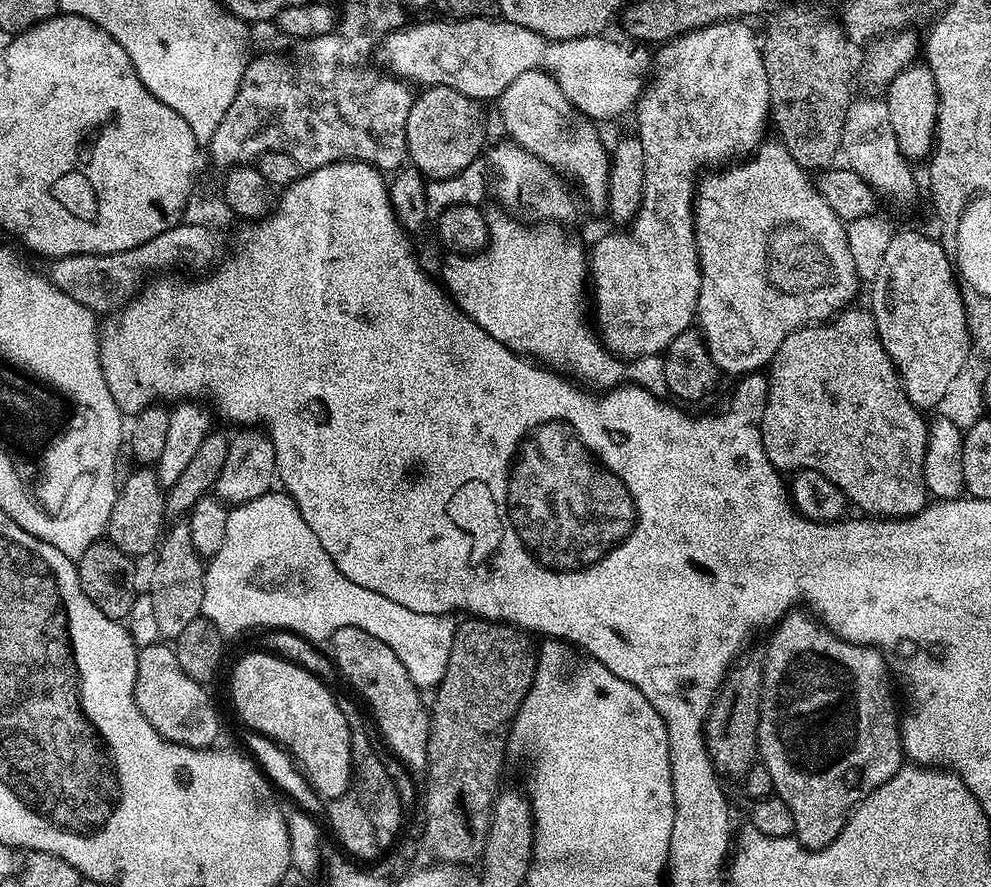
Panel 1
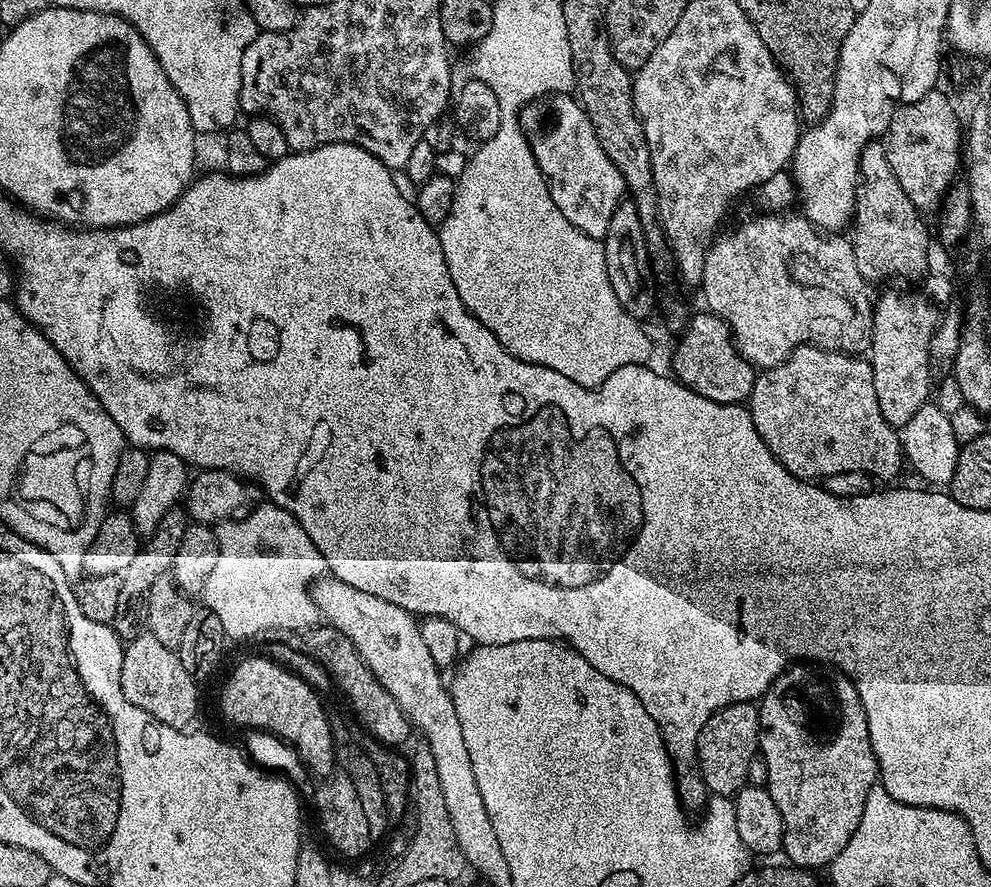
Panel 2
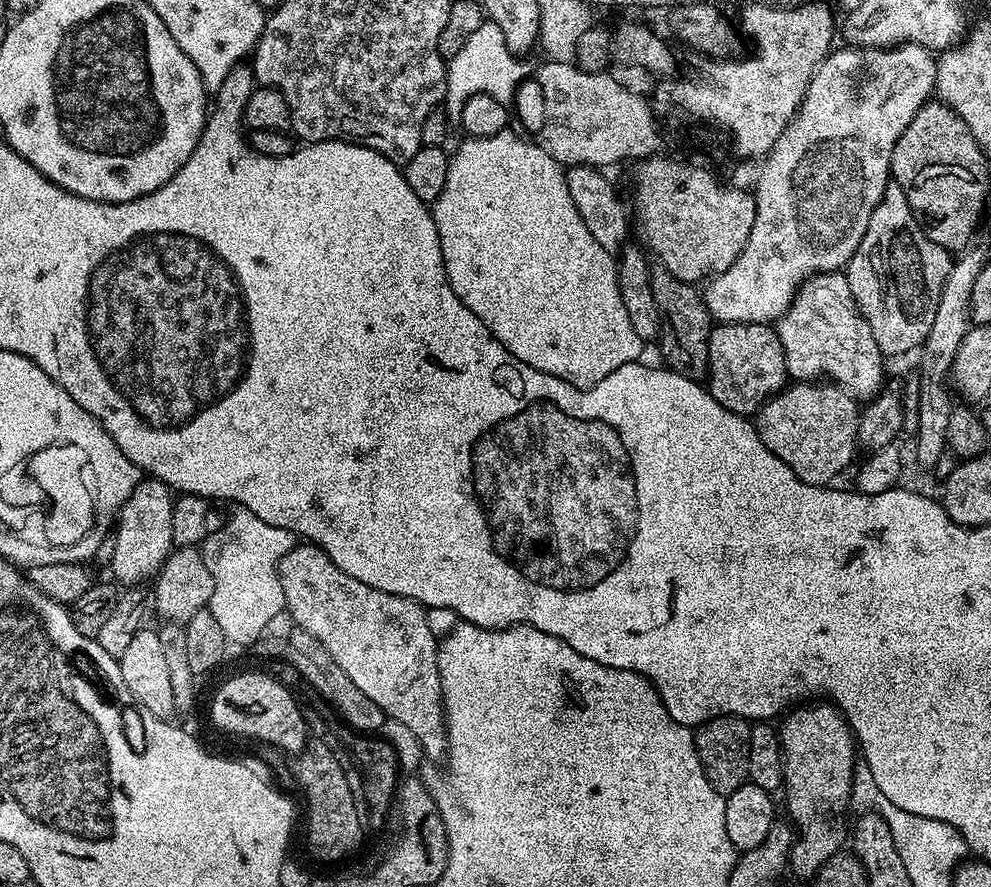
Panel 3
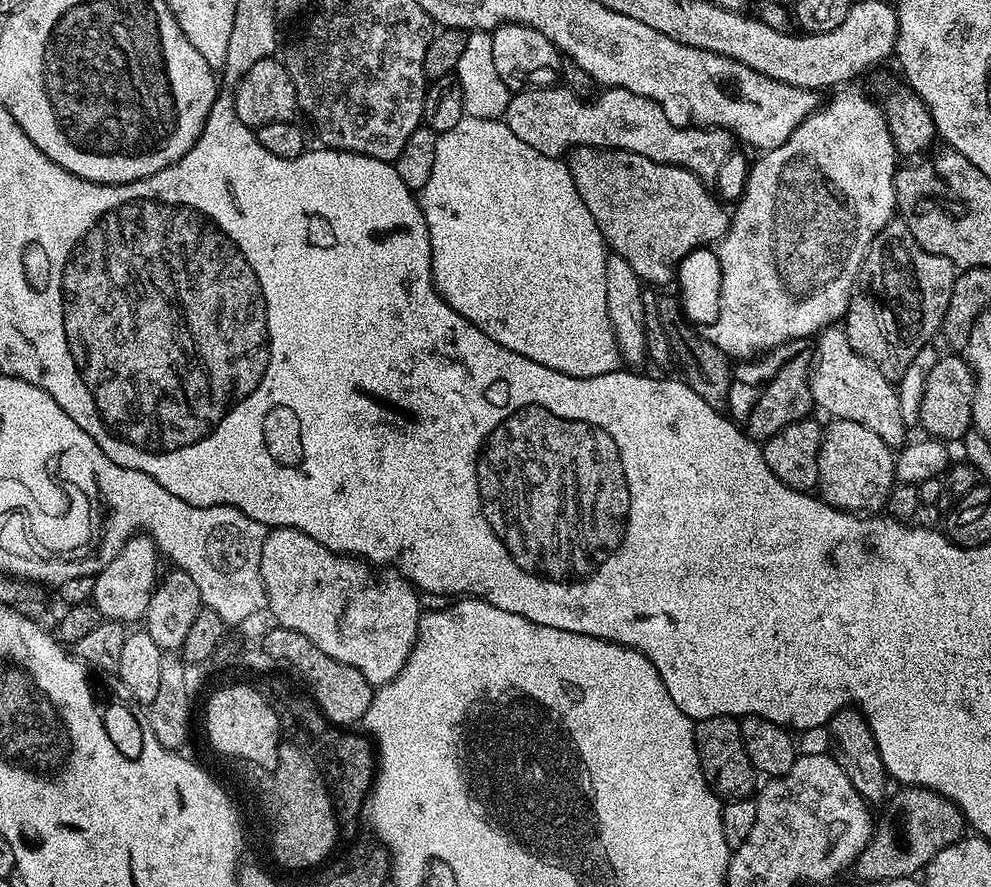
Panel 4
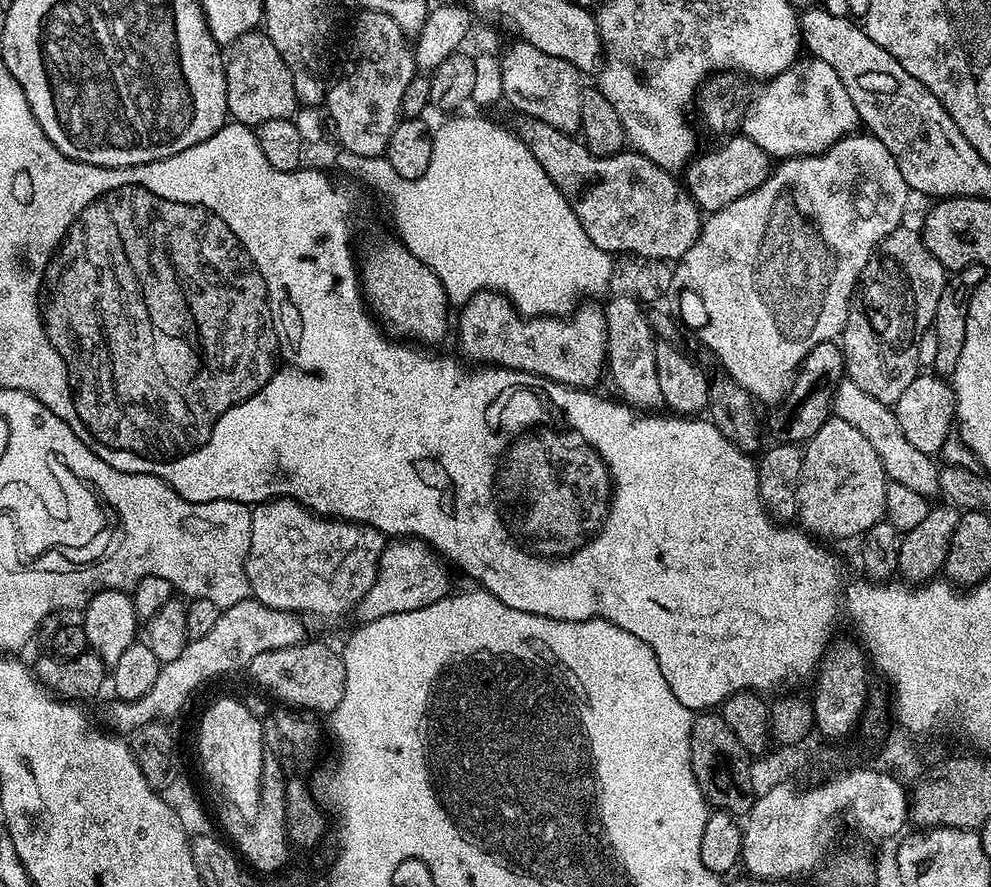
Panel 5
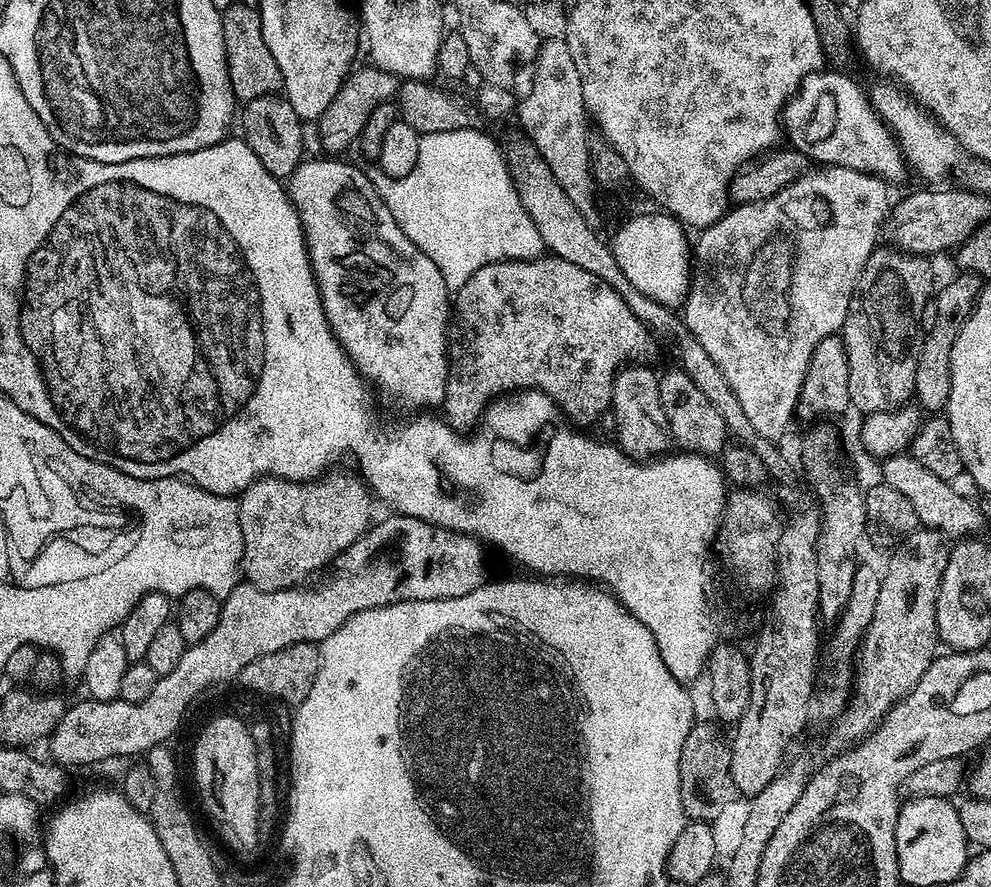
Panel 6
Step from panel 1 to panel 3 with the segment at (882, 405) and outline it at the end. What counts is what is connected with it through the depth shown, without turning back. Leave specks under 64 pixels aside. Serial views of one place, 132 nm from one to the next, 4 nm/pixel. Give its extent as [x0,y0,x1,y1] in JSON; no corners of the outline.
[754,382,861,486]

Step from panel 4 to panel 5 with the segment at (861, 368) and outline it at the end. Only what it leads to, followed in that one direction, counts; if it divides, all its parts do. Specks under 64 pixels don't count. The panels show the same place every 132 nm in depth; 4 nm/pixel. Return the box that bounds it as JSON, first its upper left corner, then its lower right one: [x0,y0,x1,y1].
[832,378,941,498]

